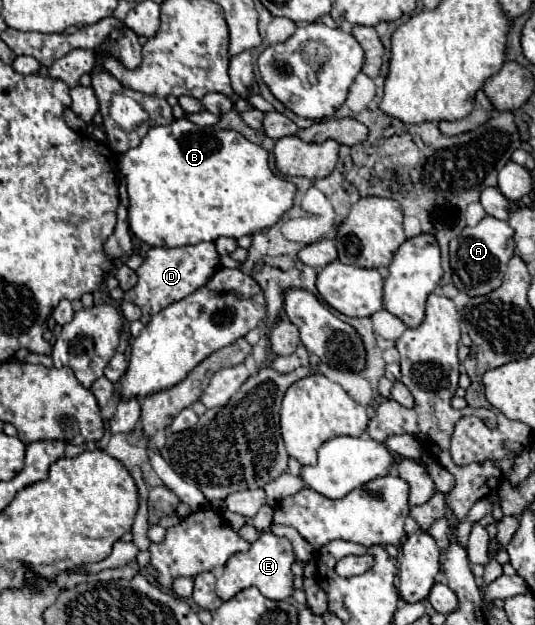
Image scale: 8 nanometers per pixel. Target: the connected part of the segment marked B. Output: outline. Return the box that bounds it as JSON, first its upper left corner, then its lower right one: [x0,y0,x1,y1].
[119,119,297,247]

